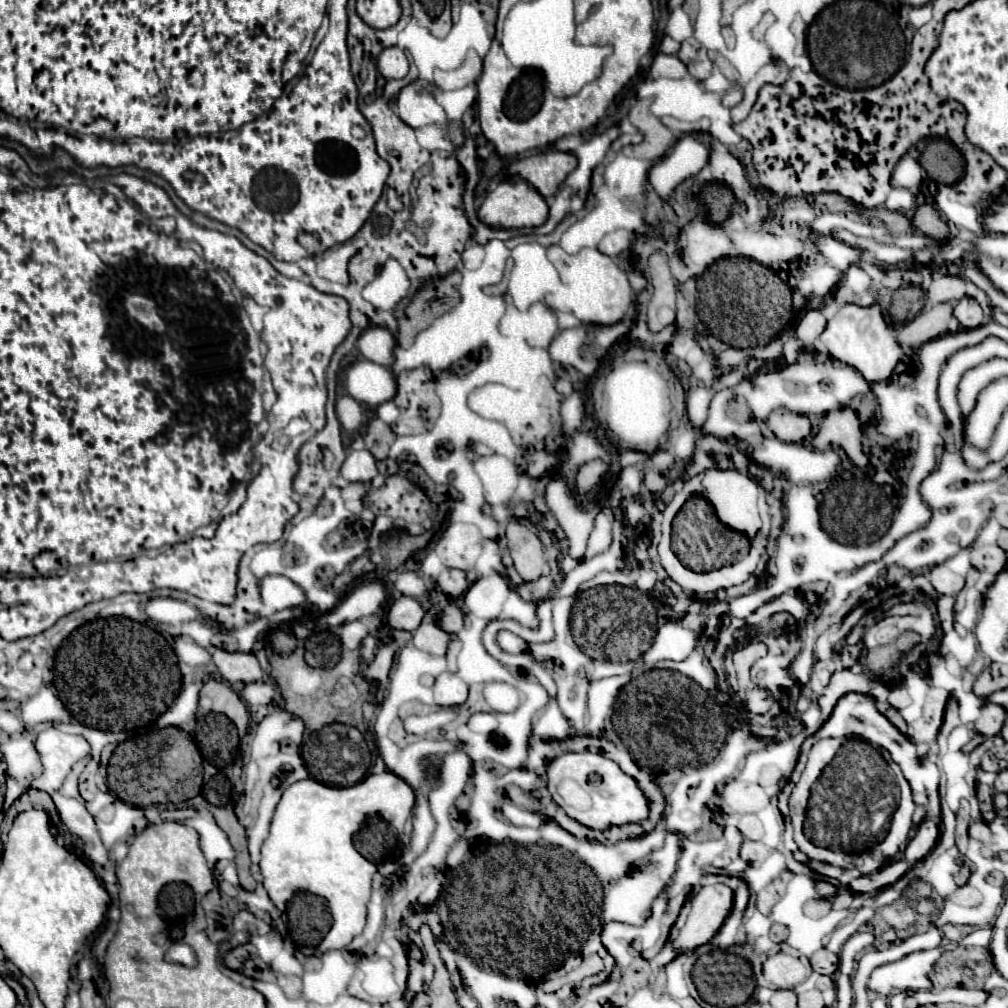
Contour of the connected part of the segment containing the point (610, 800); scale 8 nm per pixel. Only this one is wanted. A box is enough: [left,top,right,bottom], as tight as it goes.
[547,751,649,829]

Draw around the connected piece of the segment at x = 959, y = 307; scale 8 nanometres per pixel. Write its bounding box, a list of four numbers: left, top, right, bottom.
[955,297,983,329]

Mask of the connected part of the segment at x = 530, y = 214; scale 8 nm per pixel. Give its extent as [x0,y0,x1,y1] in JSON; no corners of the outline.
[479,179,549,229]

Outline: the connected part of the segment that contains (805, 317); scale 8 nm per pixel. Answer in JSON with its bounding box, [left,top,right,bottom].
[795,309,827,347]

